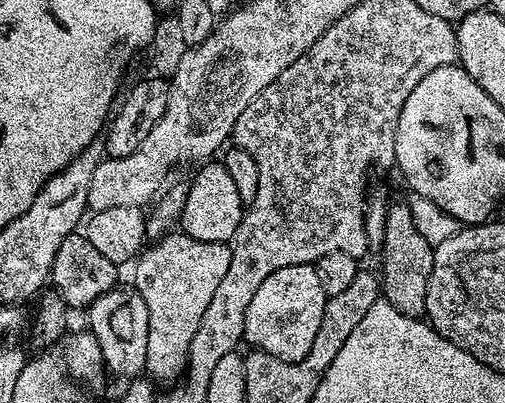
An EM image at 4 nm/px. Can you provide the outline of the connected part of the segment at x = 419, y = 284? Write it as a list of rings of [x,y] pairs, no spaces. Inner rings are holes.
[[[392,202],[385,217],[385,237],[381,248],[383,271],[381,270],[381,295],[402,315],[419,319],[425,312],[425,293],[429,289],[429,273],[433,269],[435,248],[417,233],[413,216],[406,202]]]

